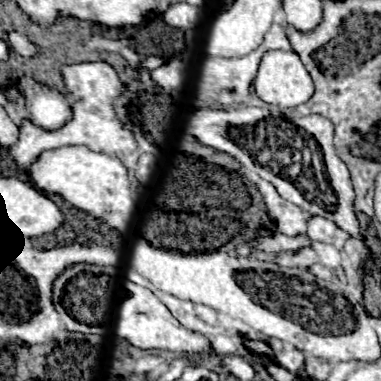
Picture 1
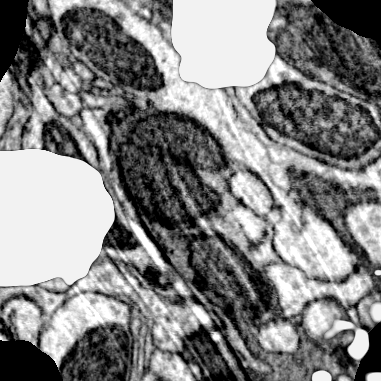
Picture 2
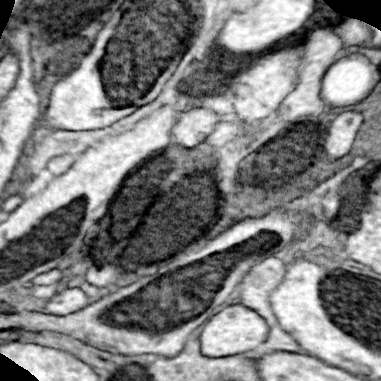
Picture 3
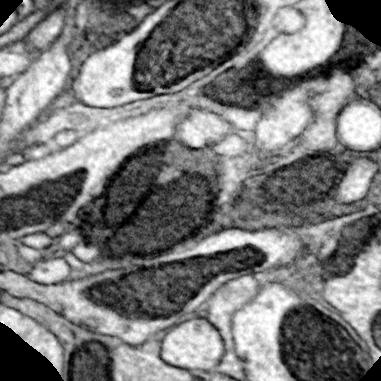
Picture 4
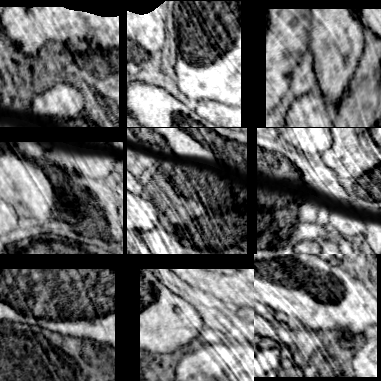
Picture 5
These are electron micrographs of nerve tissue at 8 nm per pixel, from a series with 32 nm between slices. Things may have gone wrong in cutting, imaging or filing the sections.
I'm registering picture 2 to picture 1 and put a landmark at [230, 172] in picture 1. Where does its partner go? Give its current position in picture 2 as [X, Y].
[130, 192]

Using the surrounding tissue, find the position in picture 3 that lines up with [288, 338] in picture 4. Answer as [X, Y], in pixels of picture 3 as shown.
[330, 302]

